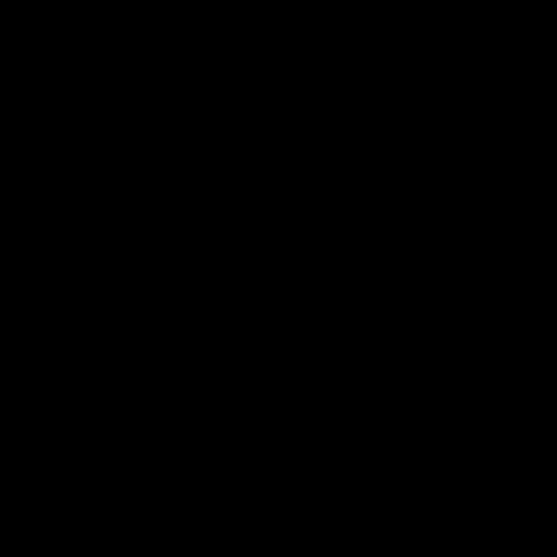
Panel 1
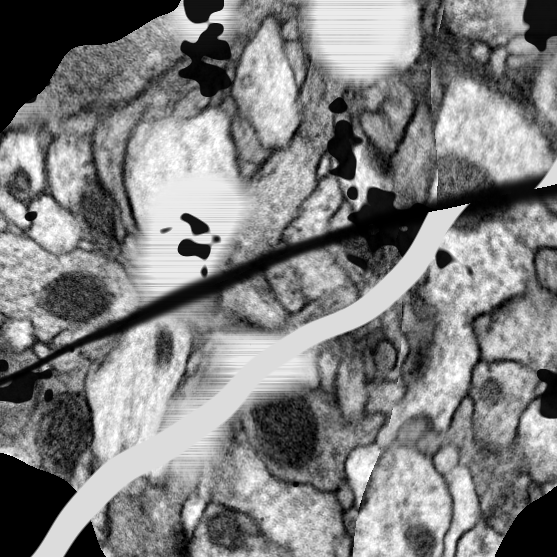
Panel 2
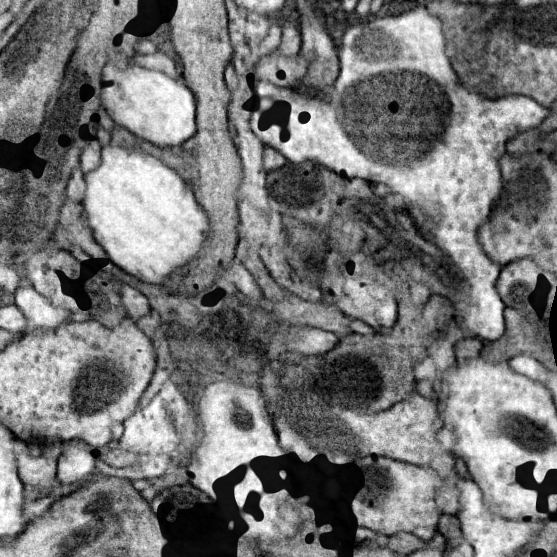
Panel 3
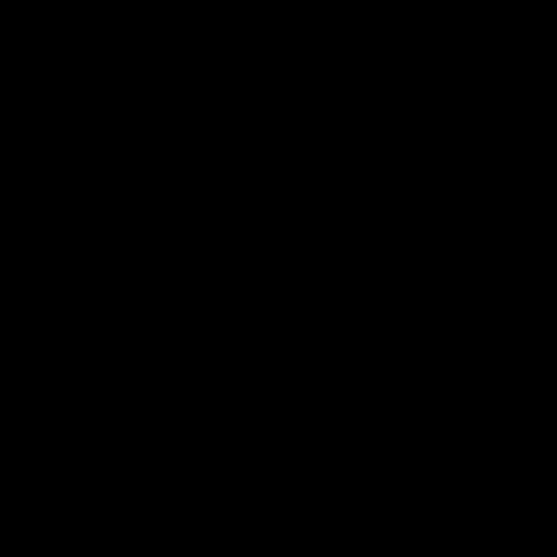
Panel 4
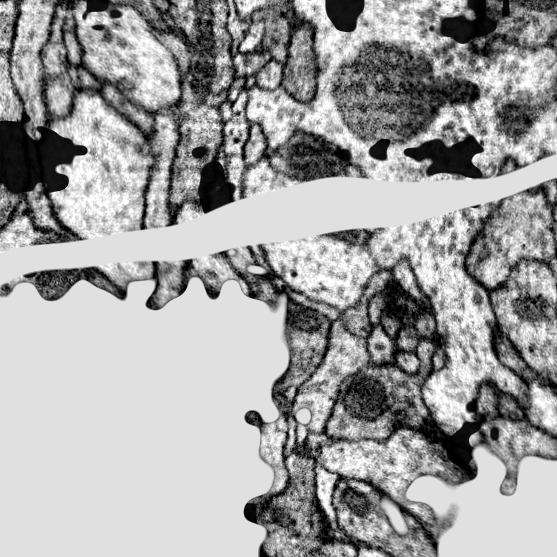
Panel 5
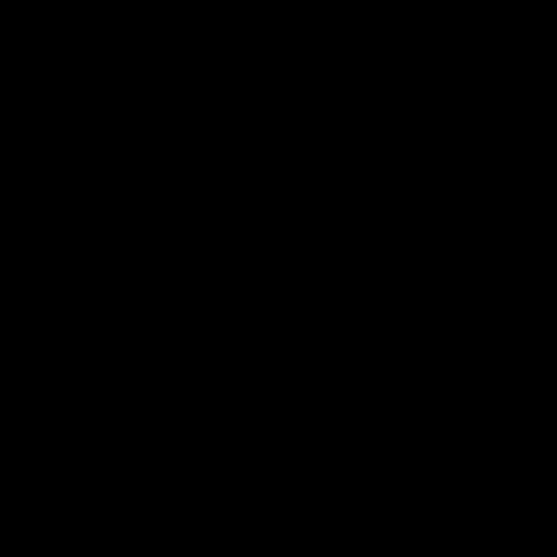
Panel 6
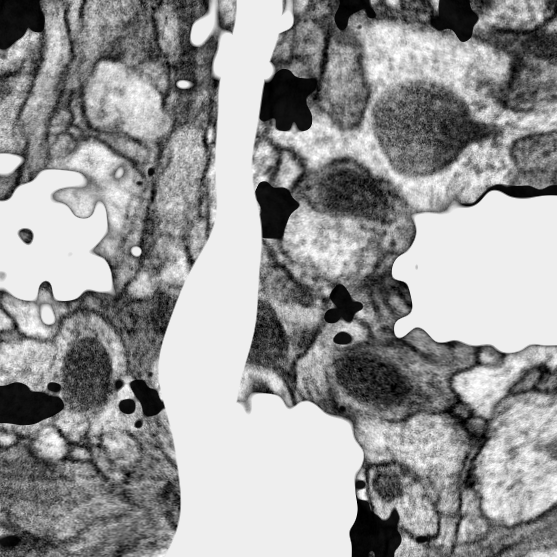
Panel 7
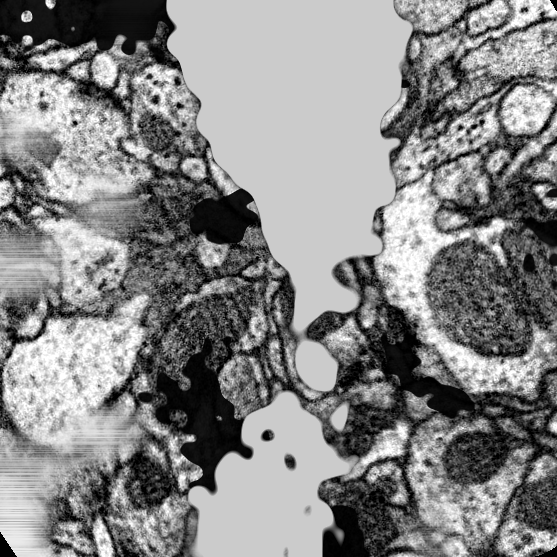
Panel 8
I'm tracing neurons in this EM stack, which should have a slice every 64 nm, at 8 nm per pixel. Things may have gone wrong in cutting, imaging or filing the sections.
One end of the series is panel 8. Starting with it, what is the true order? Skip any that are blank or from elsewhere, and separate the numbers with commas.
8, 3, 2, 7, 5

